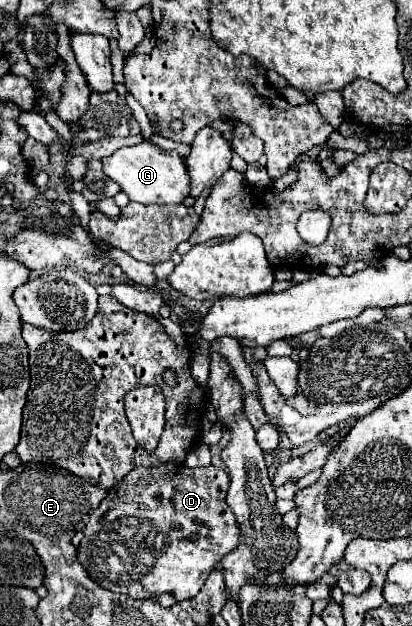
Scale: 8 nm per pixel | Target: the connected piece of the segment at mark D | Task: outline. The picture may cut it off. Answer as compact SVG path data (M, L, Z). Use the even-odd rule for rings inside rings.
M161 463L157 467L135 467L117 483L89 517L85 537L79 545L77 559L89 577L119 595L133 599L153 599L163 607L195 597L205 583L209 571L225 553L237 547L239 527L233 511L225 503L229 475L225 469L209 465L203 469L187 469L177 463Z

